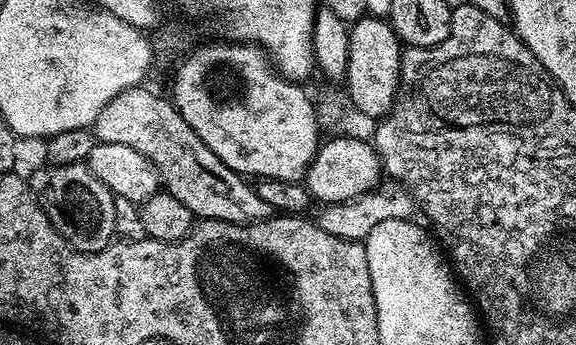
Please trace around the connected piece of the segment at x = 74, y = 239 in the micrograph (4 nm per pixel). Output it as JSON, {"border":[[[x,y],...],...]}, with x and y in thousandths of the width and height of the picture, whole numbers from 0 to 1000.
{"border":[[[87,472],[87,487],[64,487],[49,513],[50,542],[64,571],[85,649],[134,730],[177,730],[198,704],[201,675],[200,580],[193,551],[165,516],[153,472]]]}

